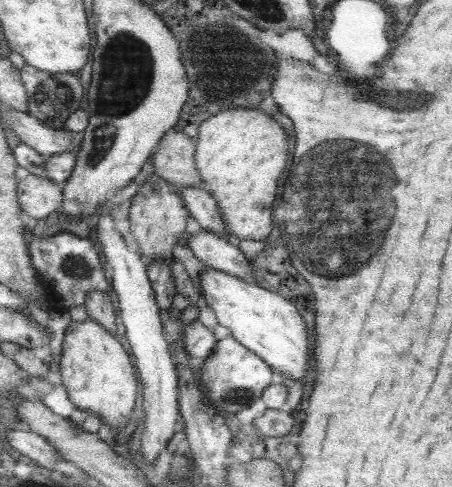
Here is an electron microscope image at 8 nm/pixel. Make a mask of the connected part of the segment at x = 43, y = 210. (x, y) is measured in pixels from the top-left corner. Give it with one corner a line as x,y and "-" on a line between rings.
28,174
16,182
16,199
19,208
35,222
55,212
62,201
61,186
47,177

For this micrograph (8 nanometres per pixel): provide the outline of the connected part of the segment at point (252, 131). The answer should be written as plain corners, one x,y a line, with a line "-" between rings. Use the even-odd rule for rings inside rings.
237,108
203,120
194,137
194,165
201,187
215,199
226,232
236,242
265,238
278,242
280,227
273,222
272,213
283,191
279,178
287,176
285,168
289,168
287,133
263,111

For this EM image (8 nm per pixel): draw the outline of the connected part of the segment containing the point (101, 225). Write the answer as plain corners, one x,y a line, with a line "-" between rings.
109,213
94,220
97,246
103,254
101,260
106,264
109,284
117,298
117,313
125,329
131,363
143,398
142,409
145,418
139,447
144,461
150,463
167,446
167,442
173,436
175,422
179,418
178,399
175,399
177,376
167,350
167,342
161,334
161,313
157,309
153,289
146,273
146,262
139,253
128,248
125,238
117,232
115,220

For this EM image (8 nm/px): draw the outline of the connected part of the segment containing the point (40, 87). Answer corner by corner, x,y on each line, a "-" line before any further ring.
24,63
18,69
20,81
27,96
28,113
39,122
47,121
51,128
62,128
64,120
75,110
83,106
83,86
79,78
73,73
55,74
55,78
49,73
43,72
30,64

